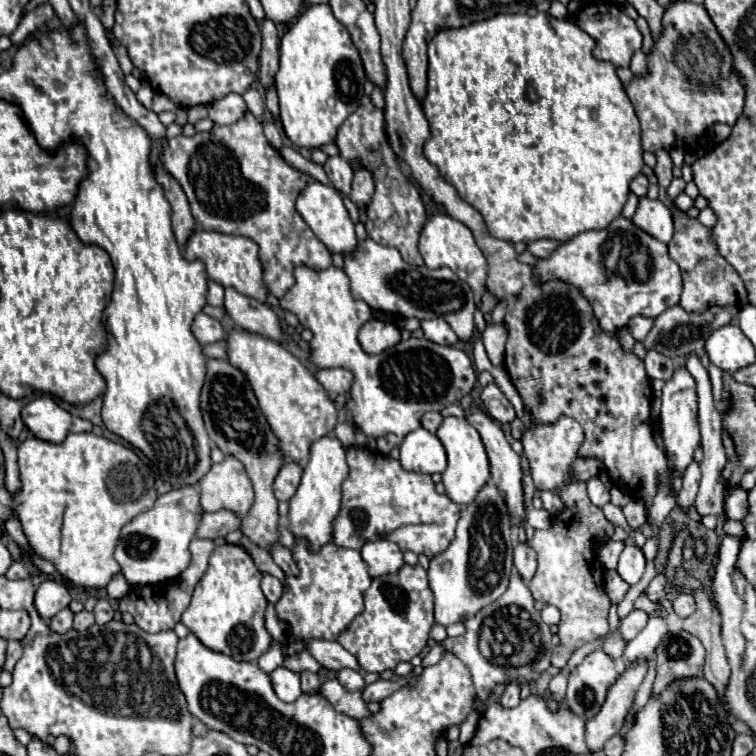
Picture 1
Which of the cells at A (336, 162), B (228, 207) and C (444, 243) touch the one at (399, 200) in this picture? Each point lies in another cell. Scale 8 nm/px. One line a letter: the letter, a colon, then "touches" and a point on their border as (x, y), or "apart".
A: touches (347, 160)
B: apart
C: touches (418, 240)

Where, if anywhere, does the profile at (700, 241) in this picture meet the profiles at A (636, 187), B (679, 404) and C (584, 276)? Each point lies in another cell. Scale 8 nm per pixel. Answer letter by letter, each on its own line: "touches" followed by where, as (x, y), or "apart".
A: apart
B: apart
C: touches (679, 270)

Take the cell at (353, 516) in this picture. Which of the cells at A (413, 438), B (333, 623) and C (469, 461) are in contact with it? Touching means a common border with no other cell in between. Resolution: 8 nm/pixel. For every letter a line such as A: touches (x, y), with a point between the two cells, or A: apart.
A: touches (410, 470)
B: touches (345, 547)
C: touches (453, 500)

